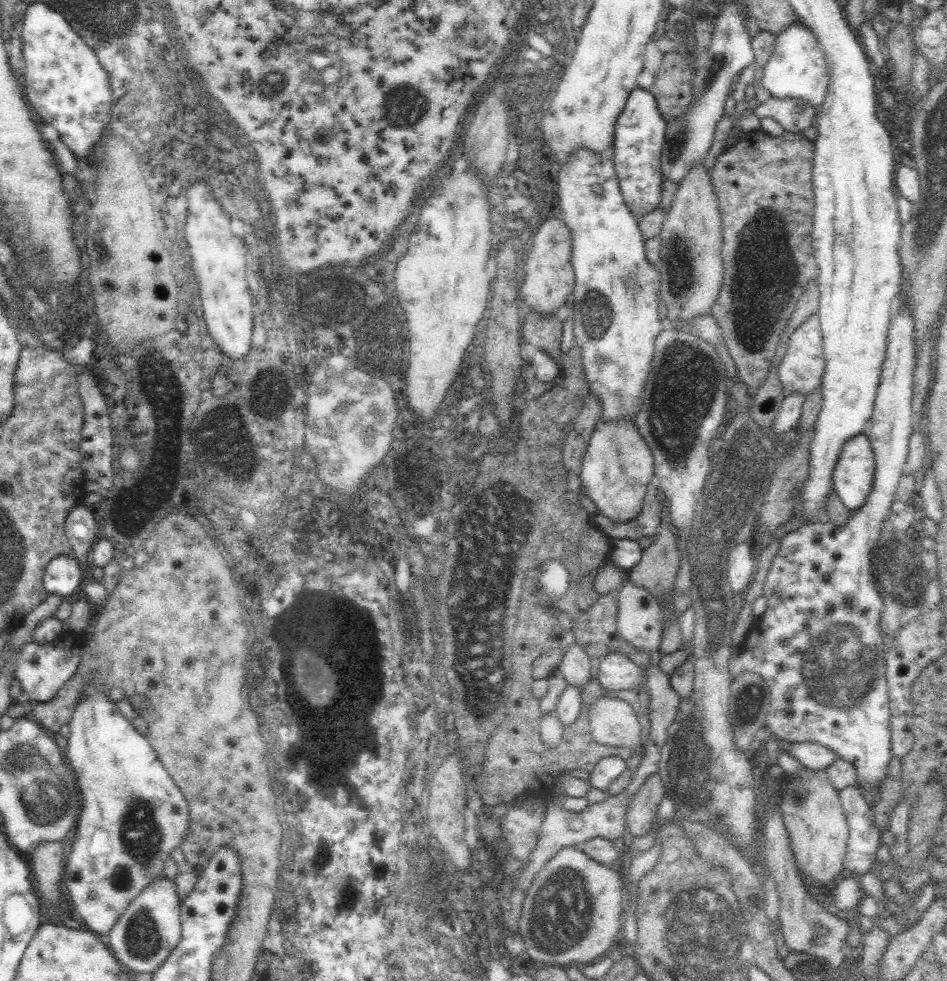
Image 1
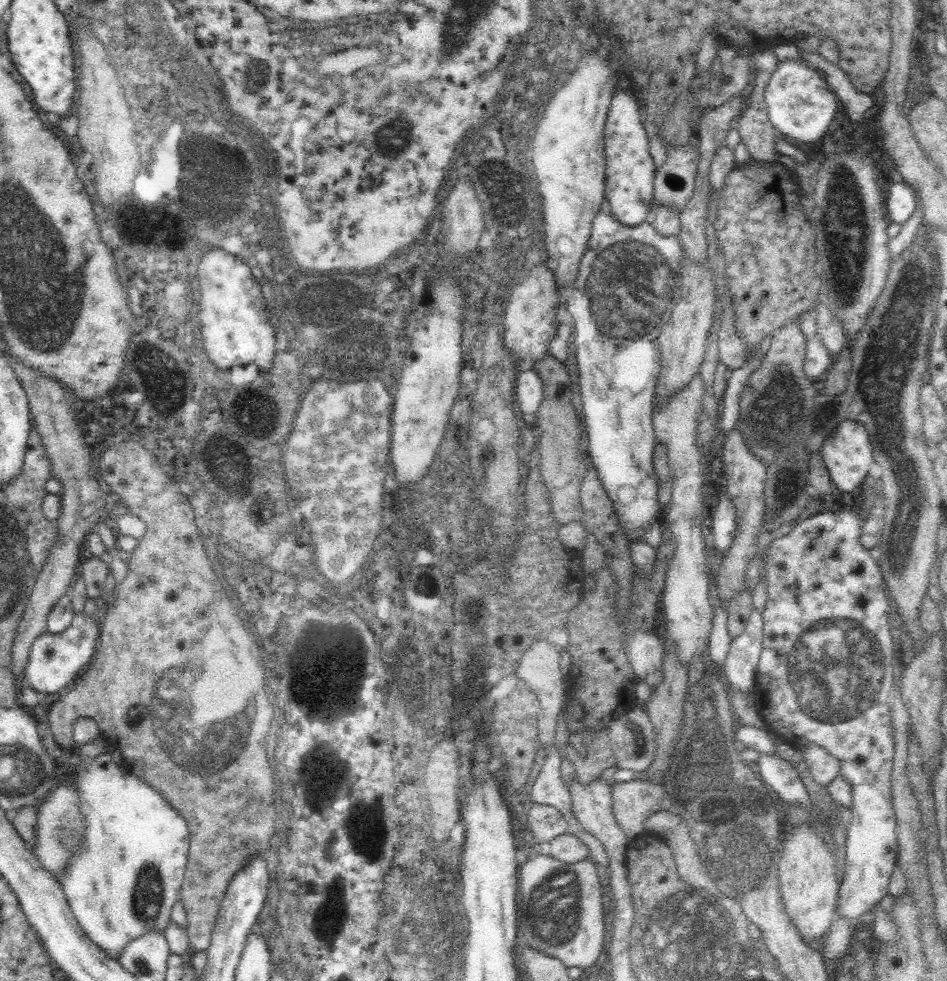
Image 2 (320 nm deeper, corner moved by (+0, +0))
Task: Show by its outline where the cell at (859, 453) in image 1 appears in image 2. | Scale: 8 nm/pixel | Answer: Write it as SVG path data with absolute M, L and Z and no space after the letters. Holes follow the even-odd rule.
M843 420L832 434L824 440L821 447L823 461L827 466L831 482L844 491L858 494L870 465L875 461L869 434L862 423L855 420Z

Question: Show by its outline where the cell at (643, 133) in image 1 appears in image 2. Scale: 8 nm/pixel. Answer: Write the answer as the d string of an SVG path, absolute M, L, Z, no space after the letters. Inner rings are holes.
M616 90L611 99L604 131L606 206L622 224L638 226L645 222L650 204L654 203L653 183L657 169L640 120L638 97L636 99L632 91Z

